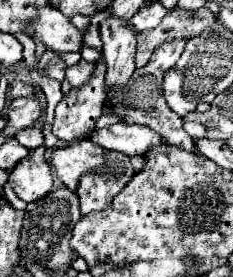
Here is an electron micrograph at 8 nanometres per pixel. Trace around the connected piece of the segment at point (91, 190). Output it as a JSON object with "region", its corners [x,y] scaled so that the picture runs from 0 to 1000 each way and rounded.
{"region":[[[472,545],[455,552],[455,567],[498,567],[498,596],[455,596],[421,632],[361,632],[343,675],[326,682],[352,776],[378,776],[386,762],[464,755],[489,704],[515,697],[515,682],[575,632],[558,567],[541,567],[532,552]]]}

